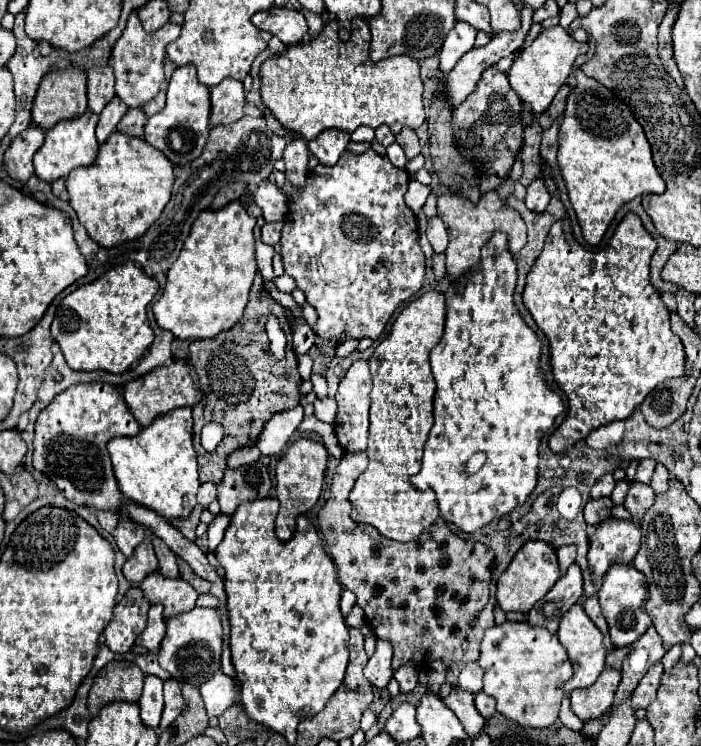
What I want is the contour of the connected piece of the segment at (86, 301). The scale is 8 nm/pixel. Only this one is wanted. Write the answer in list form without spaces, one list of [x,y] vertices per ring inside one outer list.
[[[133,262],[111,268],[91,284],[79,286],[65,296],[51,324],[51,334],[61,346],[71,370],[105,370],[123,374],[131,362],[139,360],[153,342],[153,330],[147,320],[147,306],[159,292],[155,278],[147,276]]]

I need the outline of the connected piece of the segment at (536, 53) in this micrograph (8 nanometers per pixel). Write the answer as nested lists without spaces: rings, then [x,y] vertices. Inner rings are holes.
[[[553,26],[543,30],[537,40],[533,40],[531,46],[527,46],[511,66],[507,78],[511,82],[511,88],[519,94],[521,100],[531,104],[535,114],[541,114],[551,104],[557,90],[567,82],[567,76],[571,72],[571,66],[579,54],[587,54],[589,46],[585,42],[577,42],[565,28]]]

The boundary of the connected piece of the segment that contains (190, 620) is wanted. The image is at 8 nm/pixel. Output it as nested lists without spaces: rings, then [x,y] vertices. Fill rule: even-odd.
[[[193,608],[189,612],[181,612],[179,616],[171,616],[167,620],[167,634],[159,648],[159,664],[165,668],[175,680],[189,682],[193,686],[201,686],[213,672],[221,668],[221,644],[223,644],[223,628],[221,618],[215,608]]]

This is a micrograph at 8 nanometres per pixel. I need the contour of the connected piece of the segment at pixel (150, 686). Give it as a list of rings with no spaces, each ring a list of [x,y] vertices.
[[[145,676],[143,696],[139,700],[141,720],[149,728],[157,728],[163,712],[163,680],[157,676]]]

